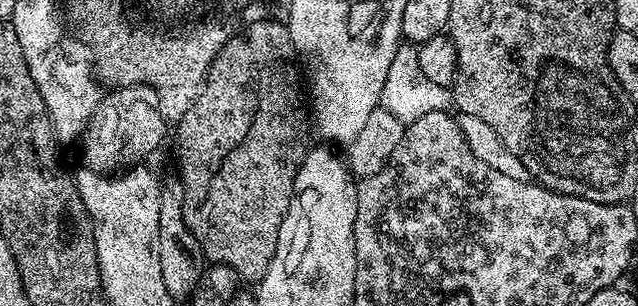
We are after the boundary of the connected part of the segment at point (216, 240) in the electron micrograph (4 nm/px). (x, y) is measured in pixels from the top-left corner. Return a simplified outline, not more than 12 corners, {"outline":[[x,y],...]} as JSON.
{"outline":[[287,22],[229,34],[175,124],[205,260],[259,281],[310,107]]}

